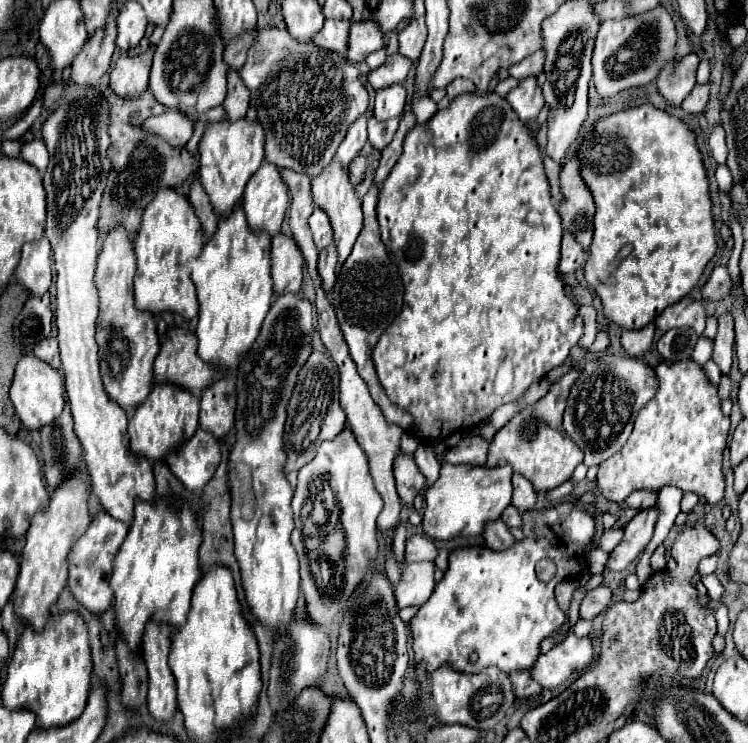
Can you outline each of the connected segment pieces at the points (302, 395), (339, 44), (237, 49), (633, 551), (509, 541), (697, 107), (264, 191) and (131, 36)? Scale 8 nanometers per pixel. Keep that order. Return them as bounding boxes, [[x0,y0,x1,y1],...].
[[284,350,346,474],[312,20,350,56],[224,30,256,70],[606,506,658,570],[484,520,516,550],[682,84,710,114],[242,164,288,236],[116,2,148,52]]

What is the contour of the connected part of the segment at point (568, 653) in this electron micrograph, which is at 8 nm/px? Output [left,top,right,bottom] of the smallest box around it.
[530,634,592,690]

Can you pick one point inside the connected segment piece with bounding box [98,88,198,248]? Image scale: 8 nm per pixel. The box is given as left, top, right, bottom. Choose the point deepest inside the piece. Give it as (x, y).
(142, 164)

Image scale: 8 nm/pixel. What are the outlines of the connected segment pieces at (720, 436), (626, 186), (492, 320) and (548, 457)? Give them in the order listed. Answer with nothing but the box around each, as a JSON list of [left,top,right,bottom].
[[598,360,730,506],[576,104,716,330],[372,92,584,444],[486,370,582,492]]

